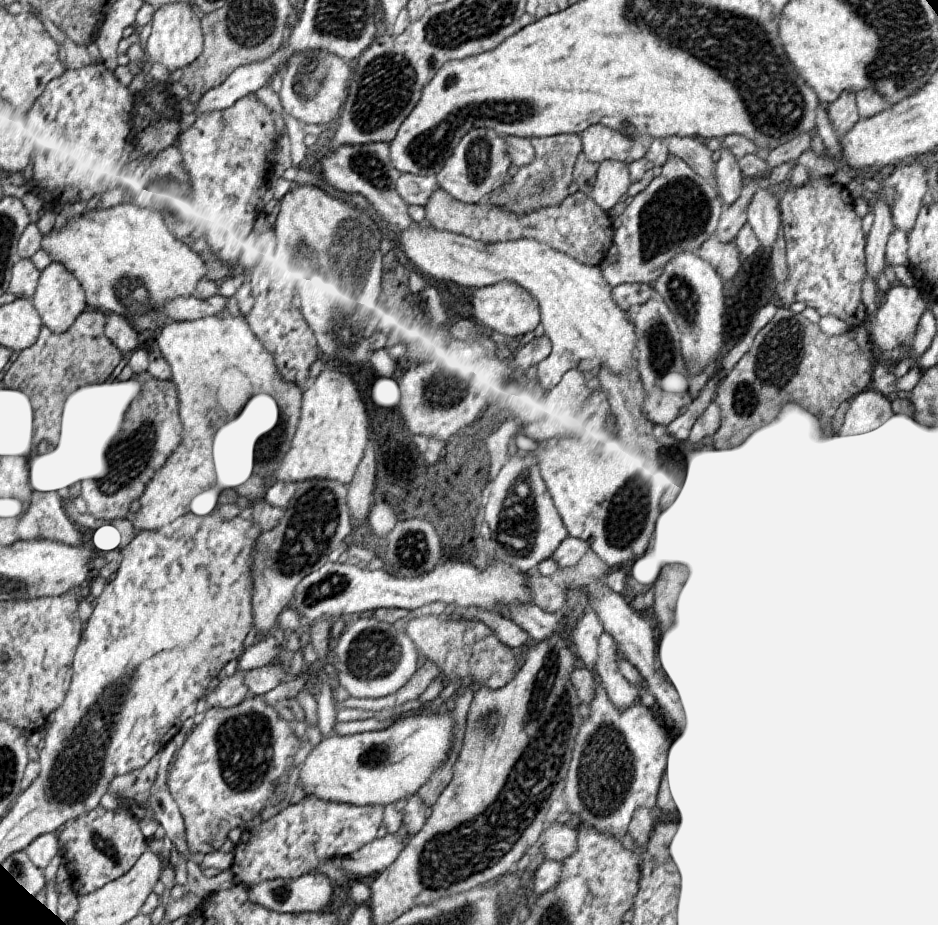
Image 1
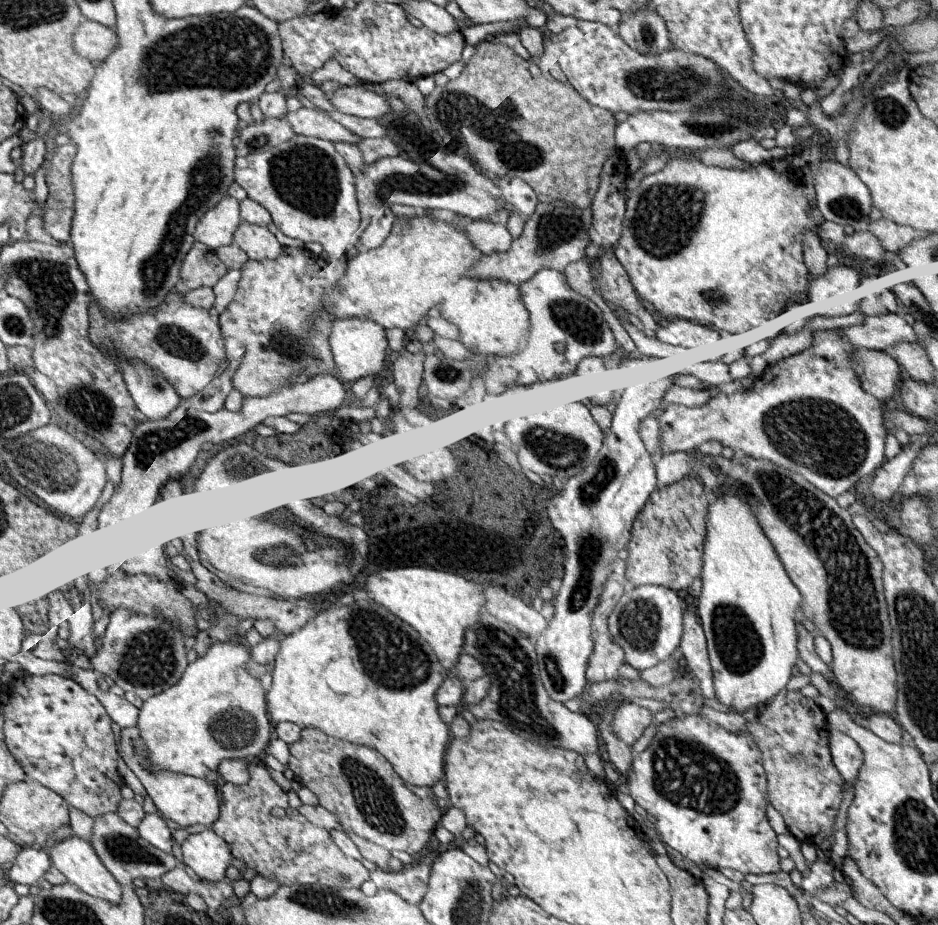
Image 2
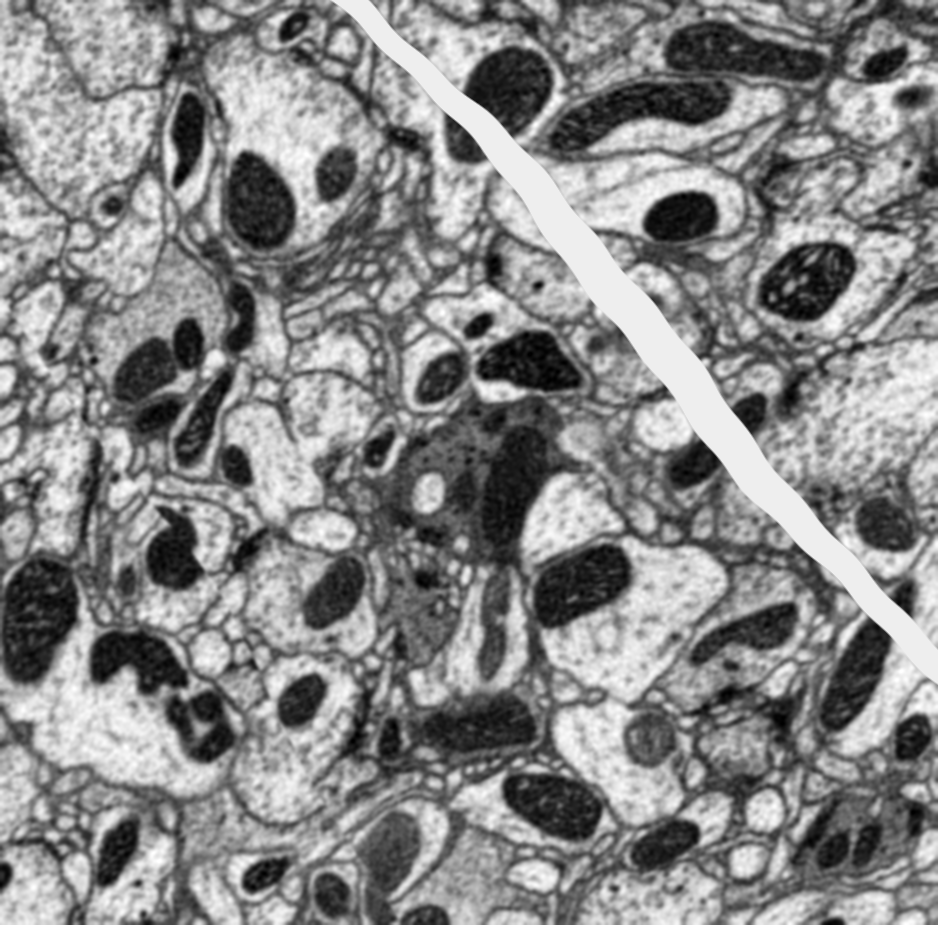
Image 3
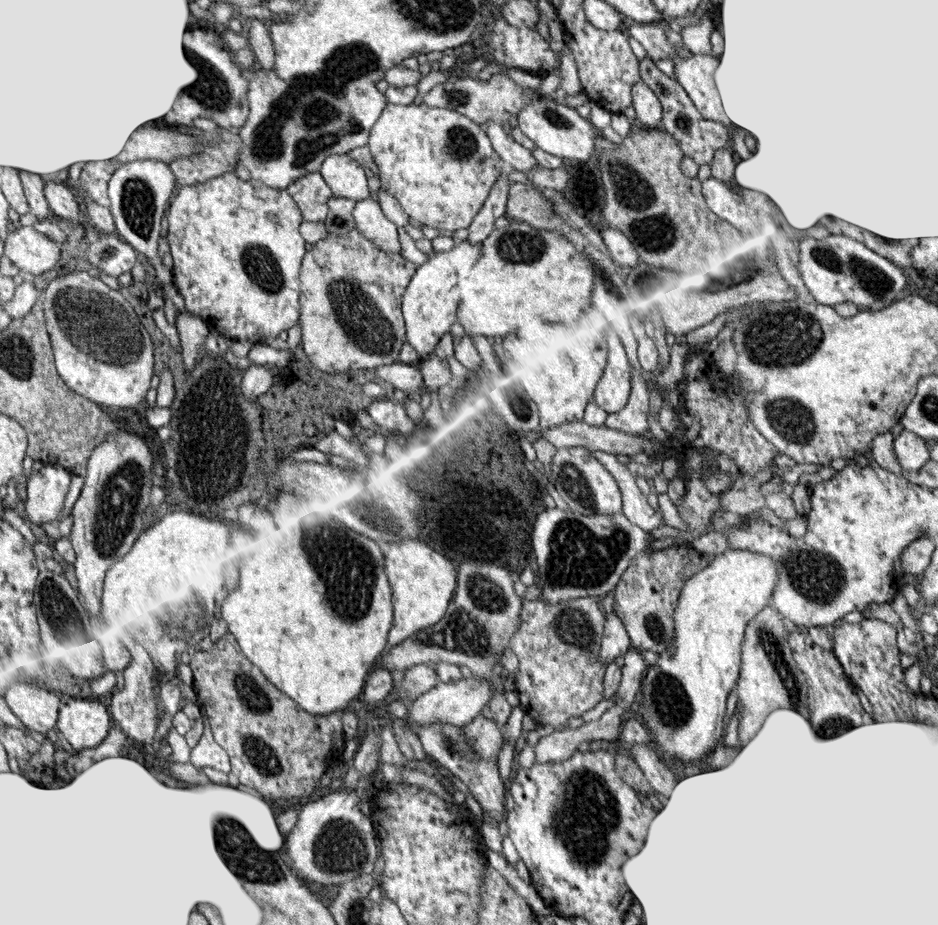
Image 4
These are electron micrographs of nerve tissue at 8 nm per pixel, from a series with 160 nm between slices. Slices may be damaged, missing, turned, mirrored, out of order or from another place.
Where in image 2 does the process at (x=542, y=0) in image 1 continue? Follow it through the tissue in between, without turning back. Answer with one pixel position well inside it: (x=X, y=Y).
(x=58, y=218)

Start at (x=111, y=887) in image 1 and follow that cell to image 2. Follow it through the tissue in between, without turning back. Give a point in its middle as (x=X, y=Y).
(x=776, y=911)

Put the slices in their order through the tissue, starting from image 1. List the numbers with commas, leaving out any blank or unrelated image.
1, 2, 3, 4

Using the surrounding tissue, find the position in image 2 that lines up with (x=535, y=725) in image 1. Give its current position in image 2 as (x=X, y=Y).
(x=744, y=490)

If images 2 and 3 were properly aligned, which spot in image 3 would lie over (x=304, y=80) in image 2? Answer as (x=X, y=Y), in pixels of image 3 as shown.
(x=83, y=552)

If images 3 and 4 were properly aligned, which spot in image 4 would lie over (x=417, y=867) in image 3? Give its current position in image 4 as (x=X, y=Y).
(x=70, y=353)

